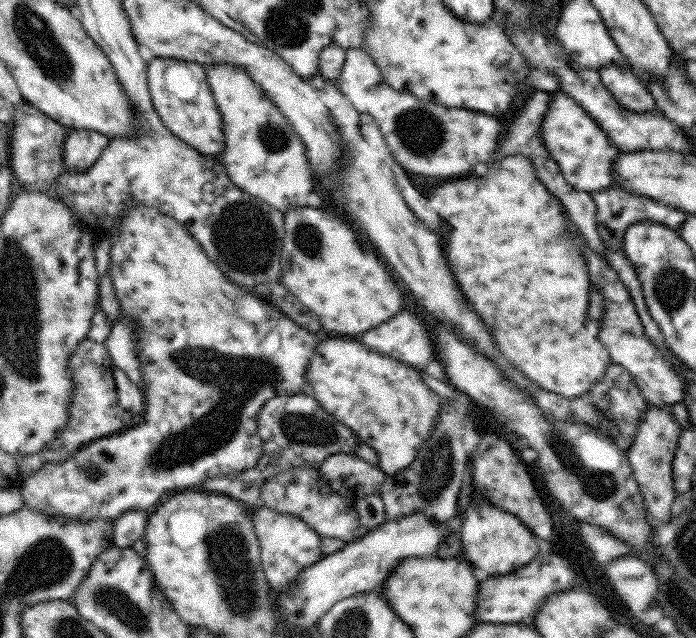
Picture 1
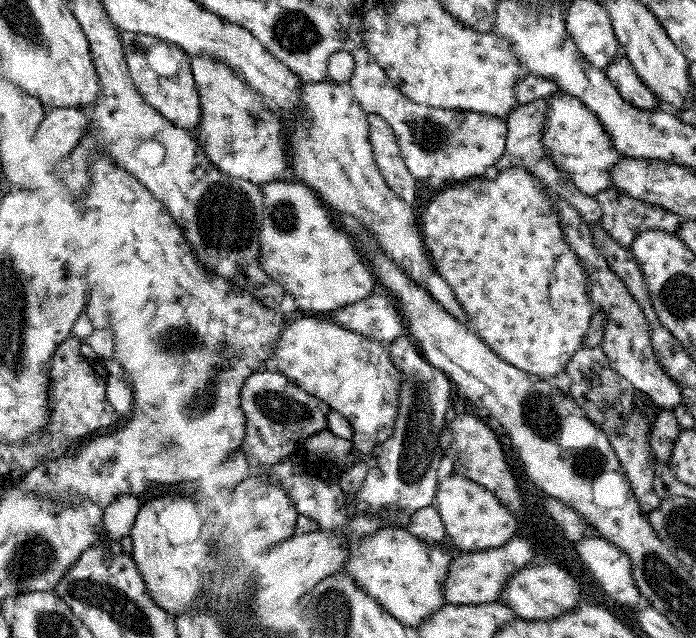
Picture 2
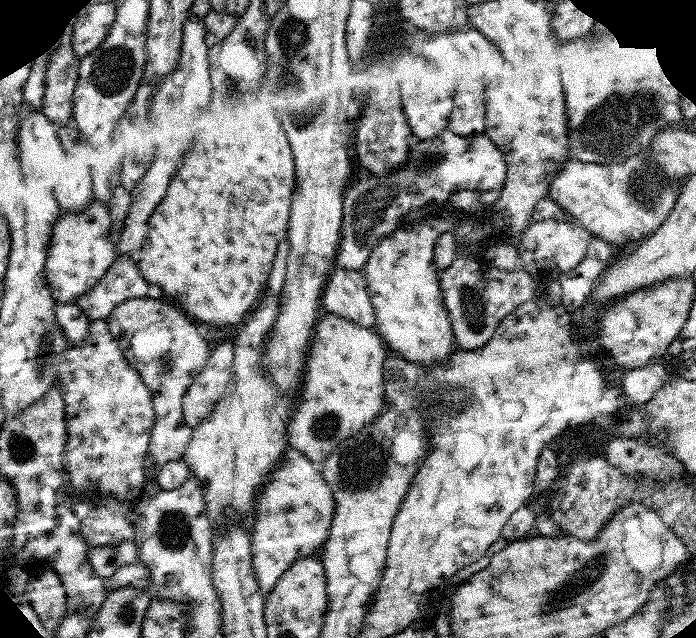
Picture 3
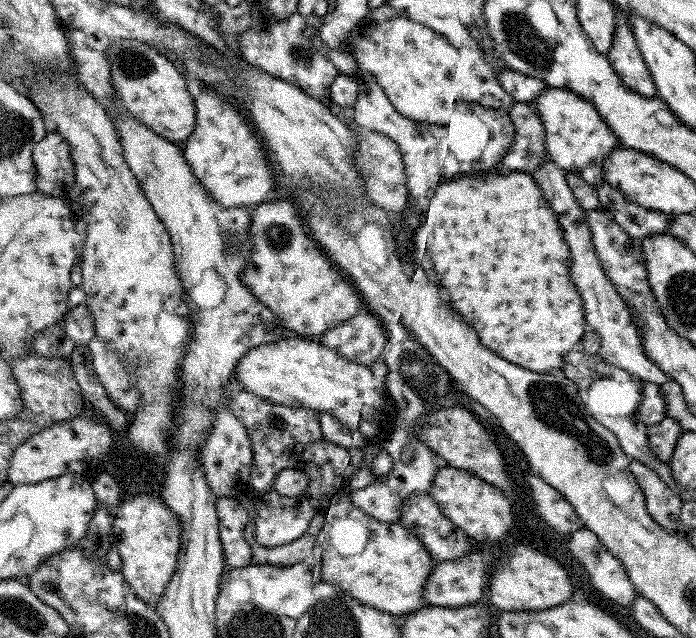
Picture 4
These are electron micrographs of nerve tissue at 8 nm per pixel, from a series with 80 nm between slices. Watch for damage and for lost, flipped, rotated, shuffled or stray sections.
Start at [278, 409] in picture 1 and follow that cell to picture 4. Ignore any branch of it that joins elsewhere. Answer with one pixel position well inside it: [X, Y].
[280, 435]

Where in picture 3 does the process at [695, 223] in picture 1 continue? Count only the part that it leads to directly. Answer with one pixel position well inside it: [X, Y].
[61, 76]

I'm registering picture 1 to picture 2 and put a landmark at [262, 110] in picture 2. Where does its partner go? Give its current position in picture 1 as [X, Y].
[281, 132]

